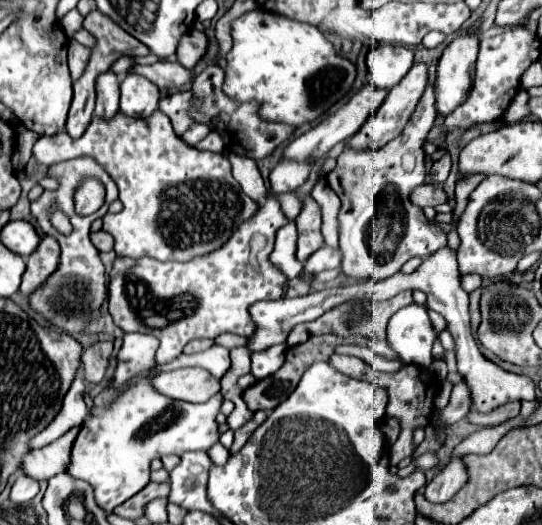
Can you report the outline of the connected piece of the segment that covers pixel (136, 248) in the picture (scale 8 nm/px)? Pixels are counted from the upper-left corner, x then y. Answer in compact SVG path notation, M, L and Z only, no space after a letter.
M159 109L147 119L127 117L121 111L111 119L93 117L87 131L79 139L71 139L65 131L53 137L39 137L33 145L33 155L45 165L57 165L75 157L91 157L109 173L119 189L119 201L123 203L123 209L103 217L103 231L113 235L113 249L119 257L123 255L139 259L147 255L159 261L189 261L191 257L219 249L219 245L231 237L233 229L257 211L255 201L251 201L251 197L247 197L241 185L233 179L227 155L199 151L181 141L175 135L169 117Z

